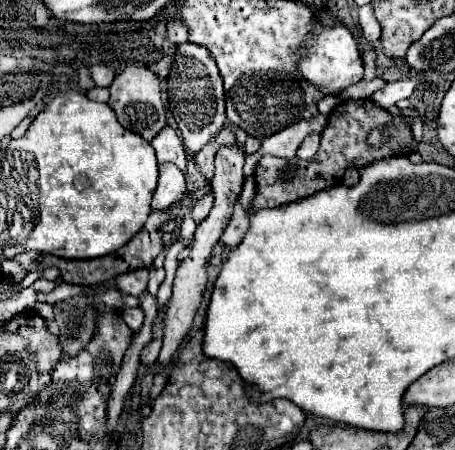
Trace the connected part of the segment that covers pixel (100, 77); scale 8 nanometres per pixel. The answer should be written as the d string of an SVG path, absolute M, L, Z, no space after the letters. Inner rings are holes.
M98 63L98 65L90 65L90 77L94 79L94 83L96 83L98 87L110 87L110 83L112 83L114 77L116 77L116 73L114 73L110 67Z

